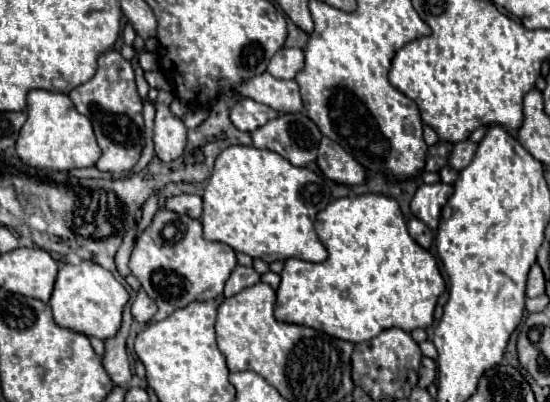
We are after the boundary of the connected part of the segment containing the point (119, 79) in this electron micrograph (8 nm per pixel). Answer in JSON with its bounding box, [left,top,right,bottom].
[68,50,144,172]

